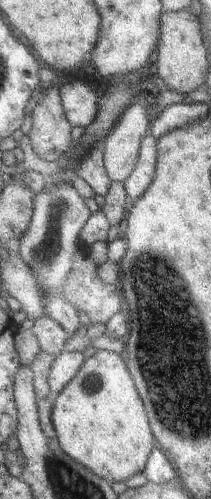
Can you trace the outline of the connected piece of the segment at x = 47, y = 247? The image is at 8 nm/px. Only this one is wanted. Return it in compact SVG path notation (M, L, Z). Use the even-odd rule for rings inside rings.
M55 176L47 178L47 181L45 188L36 196L34 218L28 233L23 238L21 253L24 260L38 272L40 282L46 288L46 294L52 303L48 306L48 316L61 322L69 332L70 338L74 338L79 335L82 324L78 309L64 296L66 286L63 282L70 278L70 272L74 268L74 256L80 246L80 234L93 213L74 186L72 179Z

